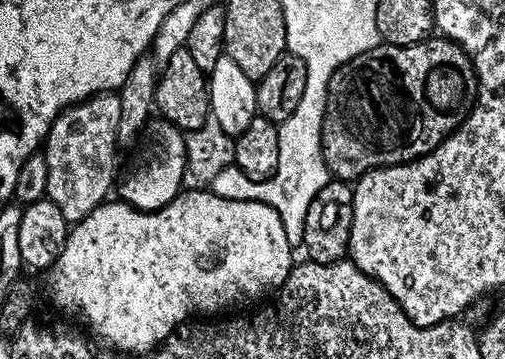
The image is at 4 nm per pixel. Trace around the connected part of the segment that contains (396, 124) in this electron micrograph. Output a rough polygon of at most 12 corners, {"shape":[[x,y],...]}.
{"shape":[[441,35],[336,67],[331,178],[417,161],[474,107],[474,65]]}

